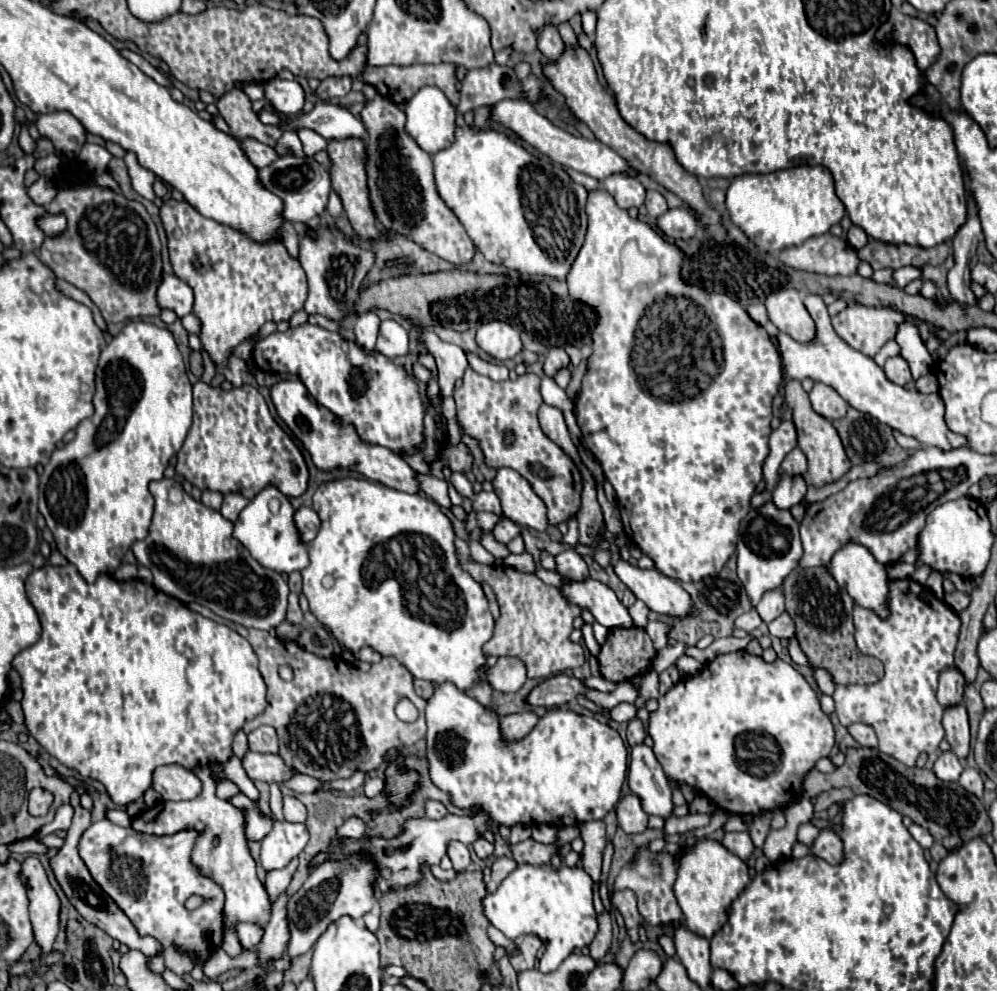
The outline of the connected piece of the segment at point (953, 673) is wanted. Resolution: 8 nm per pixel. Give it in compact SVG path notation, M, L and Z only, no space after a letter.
M956 668L954 670L946 670L946 674L942 674L936 698L938 698L942 708L962 704L962 698L964 698L964 678L962 678L962 674L958 674Z

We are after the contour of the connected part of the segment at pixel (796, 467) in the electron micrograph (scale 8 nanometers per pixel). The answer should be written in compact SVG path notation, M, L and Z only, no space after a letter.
M794 448L782 462L782 472L788 476L804 476L806 474L806 456L802 450Z

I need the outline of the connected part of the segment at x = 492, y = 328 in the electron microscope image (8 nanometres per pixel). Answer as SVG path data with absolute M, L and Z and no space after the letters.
M498 320L486 322L486 324L482 324L478 328L478 332L476 332L476 344L486 354L490 354L492 358L496 358L500 362L518 356L520 350L522 350L520 334L510 324L498 322Z

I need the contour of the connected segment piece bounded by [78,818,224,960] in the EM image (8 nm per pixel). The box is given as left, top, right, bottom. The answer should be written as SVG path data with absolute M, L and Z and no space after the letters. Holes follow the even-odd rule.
M108 818L92 822L78 844L80 858L88 866L92 878L100 884L100 888L124 910L124 914L132 920L140 934L156 936L164 948L176 944L182 952L194 952L200 960L206 960L214 948L222 942L222 890L218 884L210 882L198 874L198 868L190 862L190 854L194 848L194 832L174 834L170 838L154 838L148 834L138 834L134 828L122 828L112 824ZM188 896L202 896L204 904L196 910L186 910L184 902Z

